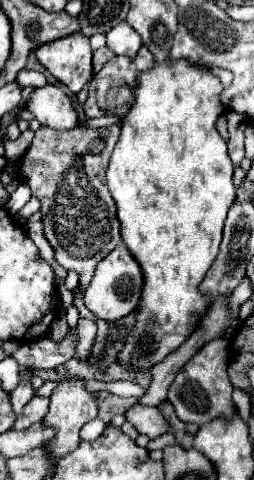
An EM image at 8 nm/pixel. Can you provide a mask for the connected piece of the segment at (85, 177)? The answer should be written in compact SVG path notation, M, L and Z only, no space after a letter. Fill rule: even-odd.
M45 126L31 142L21 162L21 178L41 200L45 238L55 248L57 262L75 270L83 290L89 286L97 264L121 242L115 200L105 186L105 172L121 126L53 130Z

